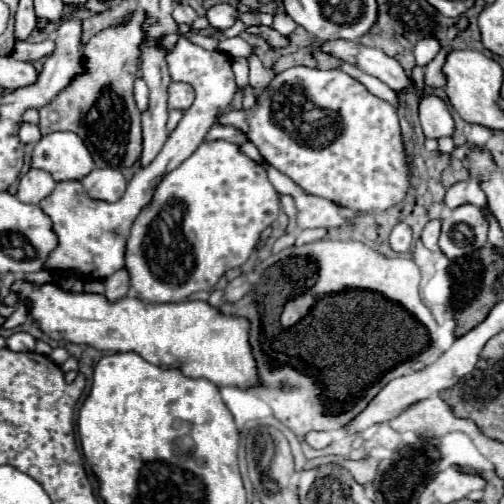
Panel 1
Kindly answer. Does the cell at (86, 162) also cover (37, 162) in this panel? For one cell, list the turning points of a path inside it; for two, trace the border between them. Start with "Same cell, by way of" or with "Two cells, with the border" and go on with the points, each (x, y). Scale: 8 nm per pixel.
Same cell, by way of (61, 167)

